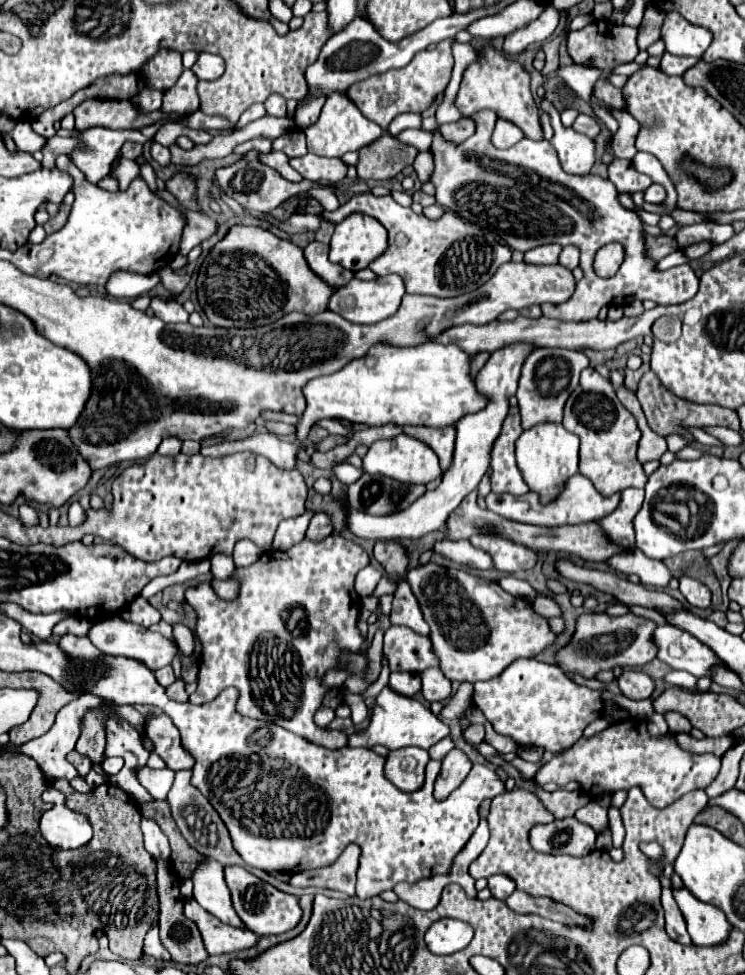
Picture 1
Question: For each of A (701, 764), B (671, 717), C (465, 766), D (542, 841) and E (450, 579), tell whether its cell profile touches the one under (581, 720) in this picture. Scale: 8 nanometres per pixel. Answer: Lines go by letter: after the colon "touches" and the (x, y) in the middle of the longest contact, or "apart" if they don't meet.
A: touches (572, 745)
B: apart
C: apart
D: apart
E: touches (504, 669)

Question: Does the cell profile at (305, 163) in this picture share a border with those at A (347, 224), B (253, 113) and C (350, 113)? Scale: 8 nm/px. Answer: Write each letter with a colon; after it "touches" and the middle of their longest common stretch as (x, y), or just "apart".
A: apart
B: apart
C: touches (323, 156)

